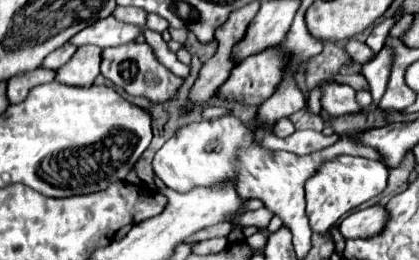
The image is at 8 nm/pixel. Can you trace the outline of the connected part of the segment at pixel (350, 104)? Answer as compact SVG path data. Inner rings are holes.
M323 81L319 83L319 89L323 93L321 109L325 109L333 117L357 113L361 109L361 105L355 101L355 89L347 83Z

